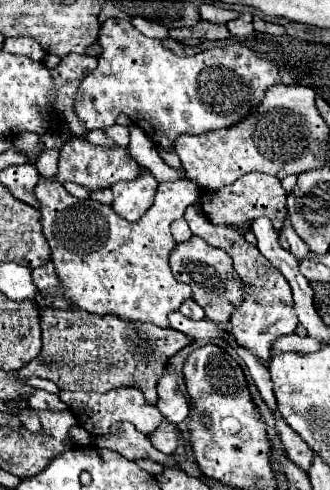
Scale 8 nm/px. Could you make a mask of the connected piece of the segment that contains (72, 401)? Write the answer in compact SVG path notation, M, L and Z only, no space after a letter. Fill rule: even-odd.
M118 387L118 389L110 389L106 393L86 393L86 391L60 391L58 397L72 409L72 413L78 417L78 423L92 435L106 435L110 425L116 421L128 421L132 423L140 433L150 435L158 429L158 425L162 423L162 413L158 411L156 405L150 405L144 395L140 393L140 389L136 387Z

